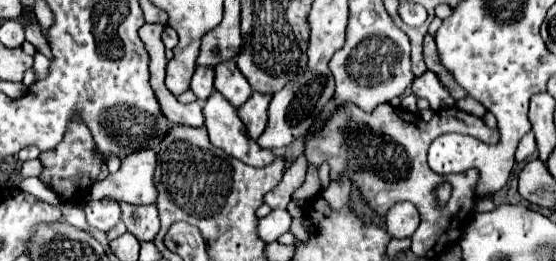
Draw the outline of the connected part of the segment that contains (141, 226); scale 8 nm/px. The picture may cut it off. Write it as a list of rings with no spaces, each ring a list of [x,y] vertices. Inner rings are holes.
[[[156,205],[148,207],[136,207],[136,219],[122,219],[128,227],[128,231],[138,239],[138,241],[152,241],[156,233],[160,231],[160,219],[158,219],[158,209]]]

